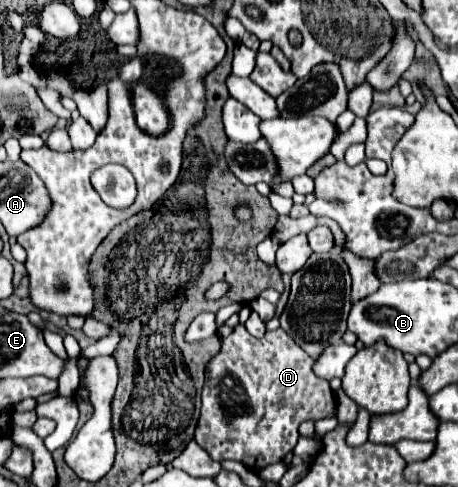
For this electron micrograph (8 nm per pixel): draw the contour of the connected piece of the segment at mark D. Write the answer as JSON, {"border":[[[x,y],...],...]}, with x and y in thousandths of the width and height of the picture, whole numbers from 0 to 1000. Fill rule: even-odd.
{"border":[[[517,665],[509,682],[487,694],[478,727],[469,727],[448,752],[443,834],[426,883],[426,908],[434,908],[465,945],[522,945],[548,965],[570,965],[587,953],[614,949],[618,936],[644,920],[653,895],[648,879],[657,867],[736,854],[736,825],[718,784],[688,776],[688,768],[679,768],[679,752],[683,735],[648,710],[618,674],[583,682],[574,694],[548,694],[539,674]]]}

